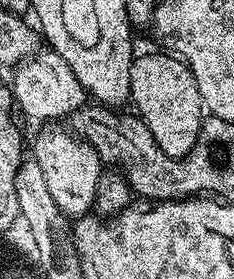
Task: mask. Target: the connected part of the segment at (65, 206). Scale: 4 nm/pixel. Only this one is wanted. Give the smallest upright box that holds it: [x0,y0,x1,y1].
[31,129,103,217]

